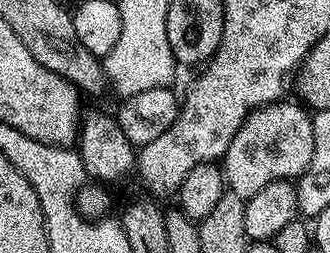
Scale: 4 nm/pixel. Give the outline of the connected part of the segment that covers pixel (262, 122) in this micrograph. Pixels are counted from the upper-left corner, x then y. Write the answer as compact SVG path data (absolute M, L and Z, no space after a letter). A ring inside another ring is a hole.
M281 99L275 105L263 105L260 109L255 109L249 117L244 120L242 127L238 131L234 142L234 154L236 153L236 177L229 176L226 181L227 188L234 195L245 199L258 195L266 183L283 181L285 179L299 178L301 173L306 171L310 159L314 155L314 127L312 117L306 115L300 121L304 129L296 122L296 113L288 109L287 100Z

